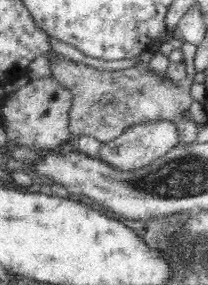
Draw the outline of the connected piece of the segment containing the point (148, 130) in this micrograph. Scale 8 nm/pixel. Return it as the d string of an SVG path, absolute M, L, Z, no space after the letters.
M170 121L136 123L114 141L106 142L104 147L100 149L99 159L116 169L134 171L134 169L150 165L155 159L164 156L170 149L178 145L181 137L182 135L177 134Z

